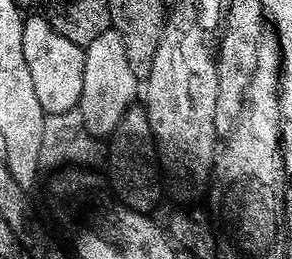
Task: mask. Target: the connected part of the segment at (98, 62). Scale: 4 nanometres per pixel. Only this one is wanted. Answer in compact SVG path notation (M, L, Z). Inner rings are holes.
M116 31L105 32L97 36L91 44L85 45L87 56L84 58L84 90L77 106L82 112L81 127L94 136L109 137L118 129L120 118L126 109L135 103L134 95L139 95L139 77L132 74L128 66L128 54L124 50L124 38Z

